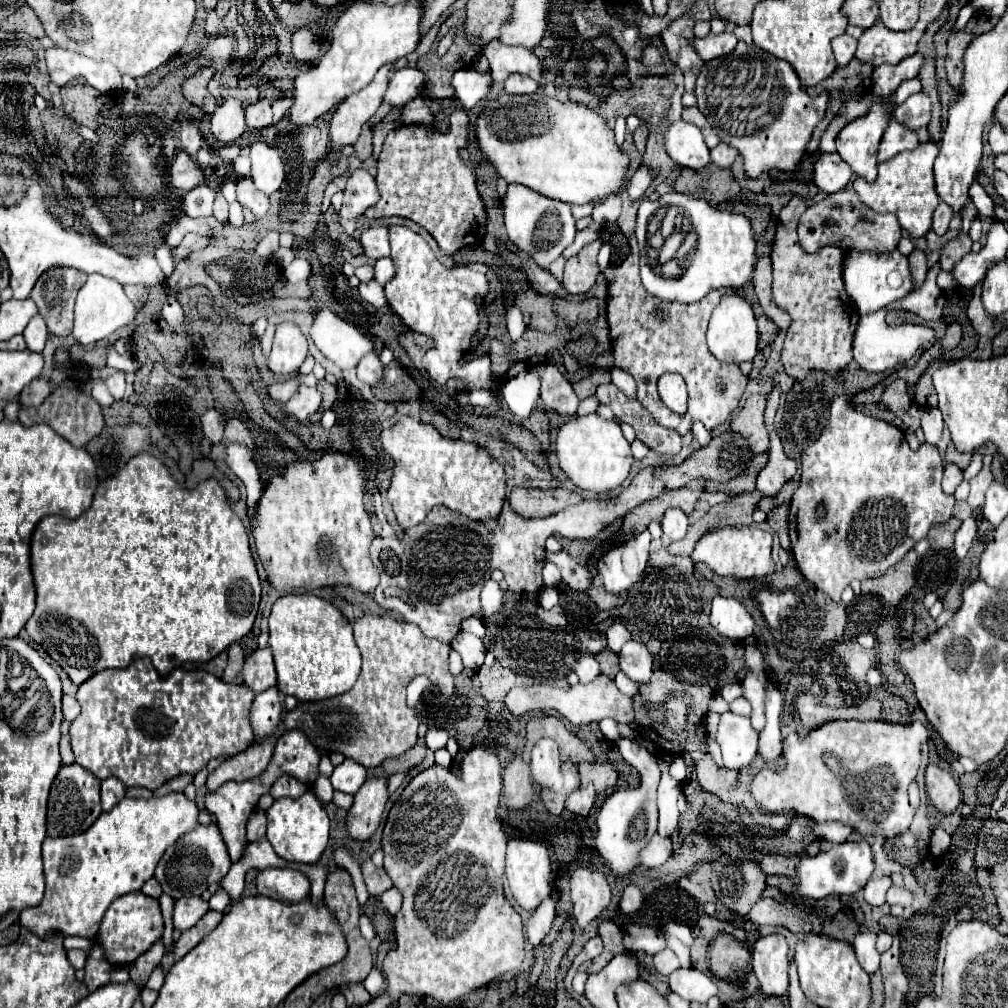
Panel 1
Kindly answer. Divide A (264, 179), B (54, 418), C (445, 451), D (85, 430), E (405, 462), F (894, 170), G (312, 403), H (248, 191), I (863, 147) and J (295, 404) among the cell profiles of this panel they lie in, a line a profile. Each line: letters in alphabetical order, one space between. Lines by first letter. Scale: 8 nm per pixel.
A
B D
C E
F
G J
H
I

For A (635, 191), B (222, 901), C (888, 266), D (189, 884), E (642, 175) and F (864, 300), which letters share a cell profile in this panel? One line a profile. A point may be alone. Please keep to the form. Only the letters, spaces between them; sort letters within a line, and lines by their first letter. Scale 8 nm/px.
A E
B
C F
D

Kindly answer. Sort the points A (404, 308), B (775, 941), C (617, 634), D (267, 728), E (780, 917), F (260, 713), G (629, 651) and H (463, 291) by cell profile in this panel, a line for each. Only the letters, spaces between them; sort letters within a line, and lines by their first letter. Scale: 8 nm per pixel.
A H
B
C
D F
E
G

